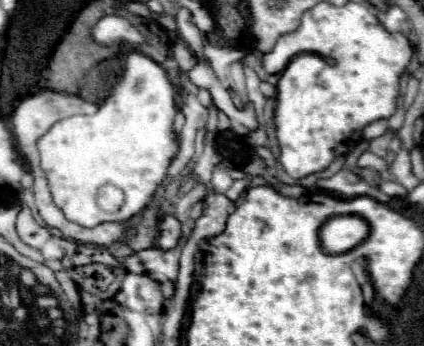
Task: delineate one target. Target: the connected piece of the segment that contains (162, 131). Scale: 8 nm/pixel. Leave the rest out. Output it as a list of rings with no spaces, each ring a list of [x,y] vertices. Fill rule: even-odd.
[[[131,51],[125,57],[125,71],[119,83],[95,115],[73,115],[61,119],[37,143],[41,169],[47,175],[53,201],[65,217],[81,227],[95,227],[107,221],[125,221],[143,211],[163,183],[167,169],[179,151],[177,137],[173,133],[175,113],[175,87],[171,85],[167,71],[147,55]]]

